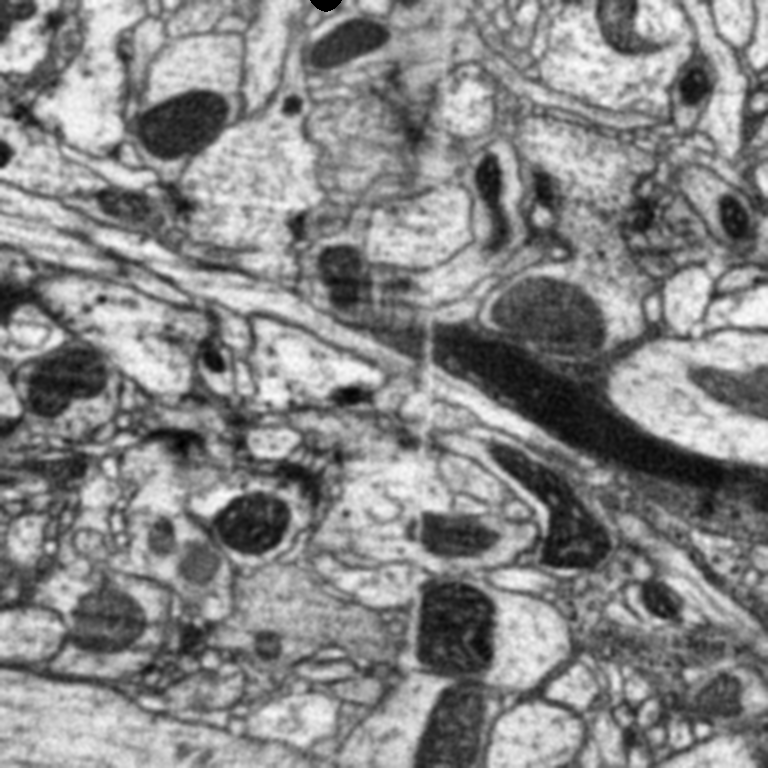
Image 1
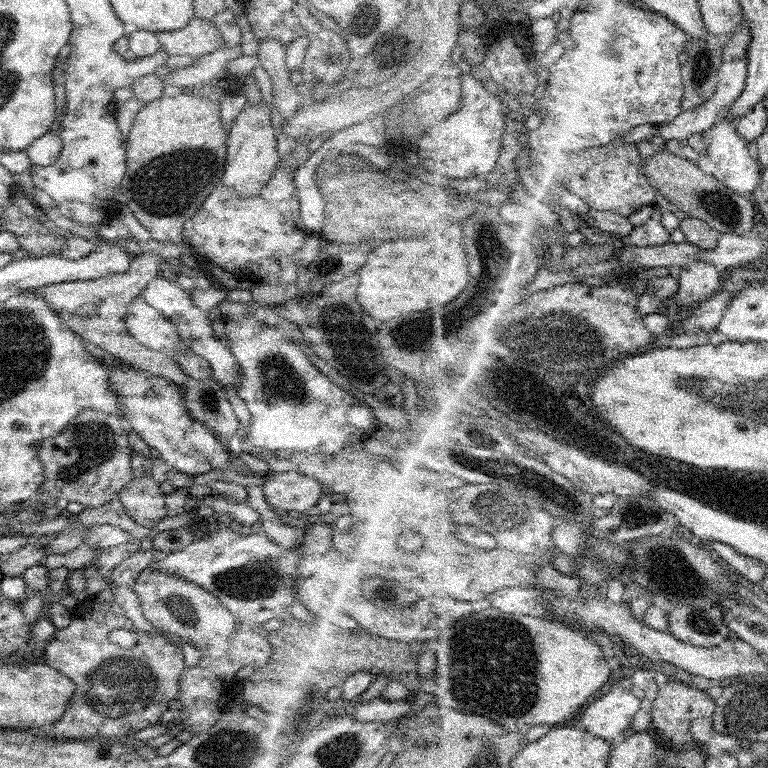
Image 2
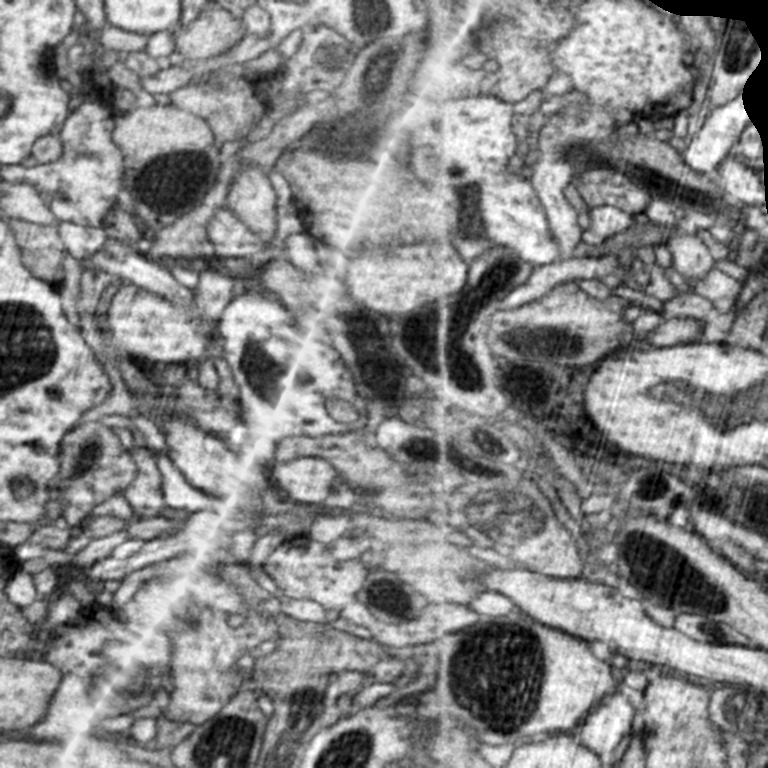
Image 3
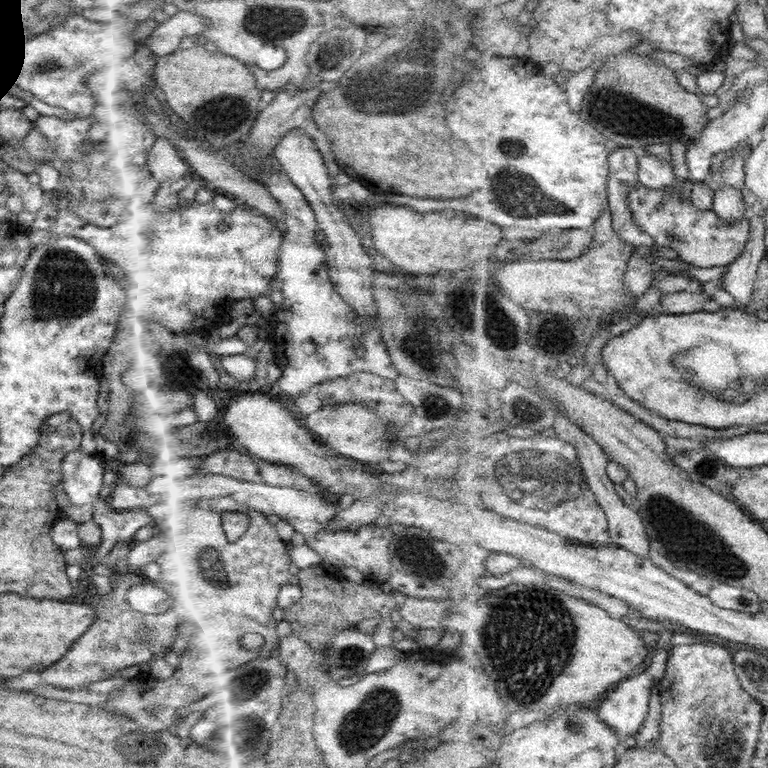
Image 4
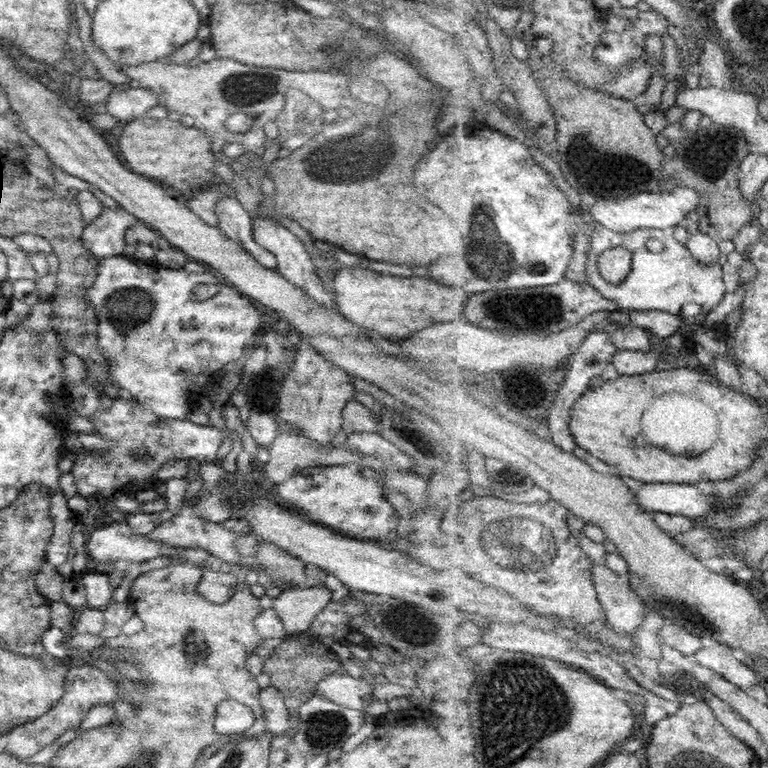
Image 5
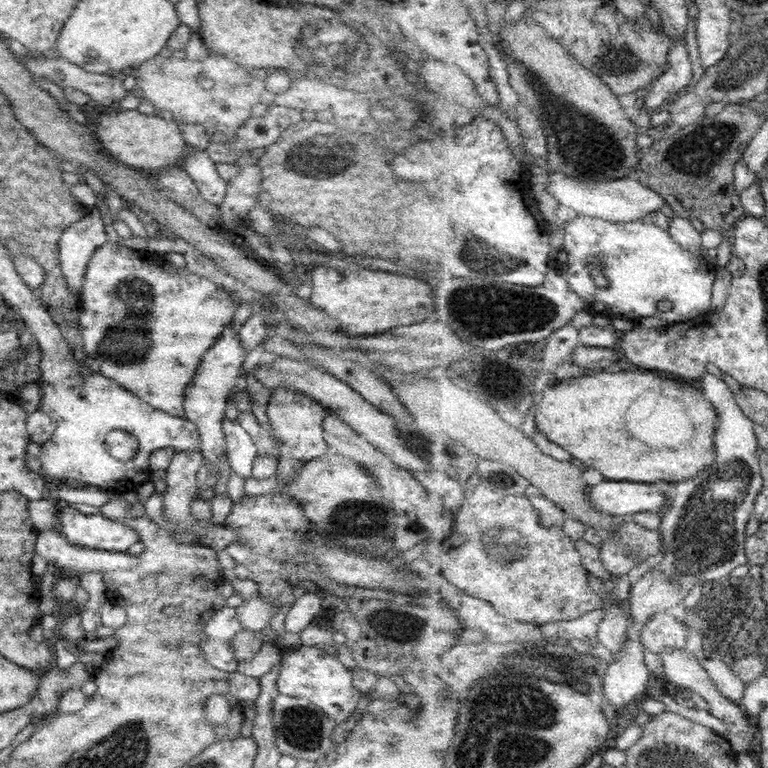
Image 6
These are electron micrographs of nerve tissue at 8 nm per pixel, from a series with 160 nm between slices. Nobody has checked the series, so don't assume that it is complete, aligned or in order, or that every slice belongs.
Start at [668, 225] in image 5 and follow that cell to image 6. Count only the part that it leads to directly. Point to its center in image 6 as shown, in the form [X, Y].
[627, 201]

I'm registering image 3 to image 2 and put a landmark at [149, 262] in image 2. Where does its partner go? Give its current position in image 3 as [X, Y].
[149, 260]

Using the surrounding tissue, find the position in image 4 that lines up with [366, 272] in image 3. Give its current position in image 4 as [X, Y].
[406, 226]

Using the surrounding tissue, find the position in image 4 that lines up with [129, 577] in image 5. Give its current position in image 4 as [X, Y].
[153, 519]

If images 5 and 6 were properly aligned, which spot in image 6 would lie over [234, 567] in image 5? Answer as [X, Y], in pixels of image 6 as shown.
[216, 558]

